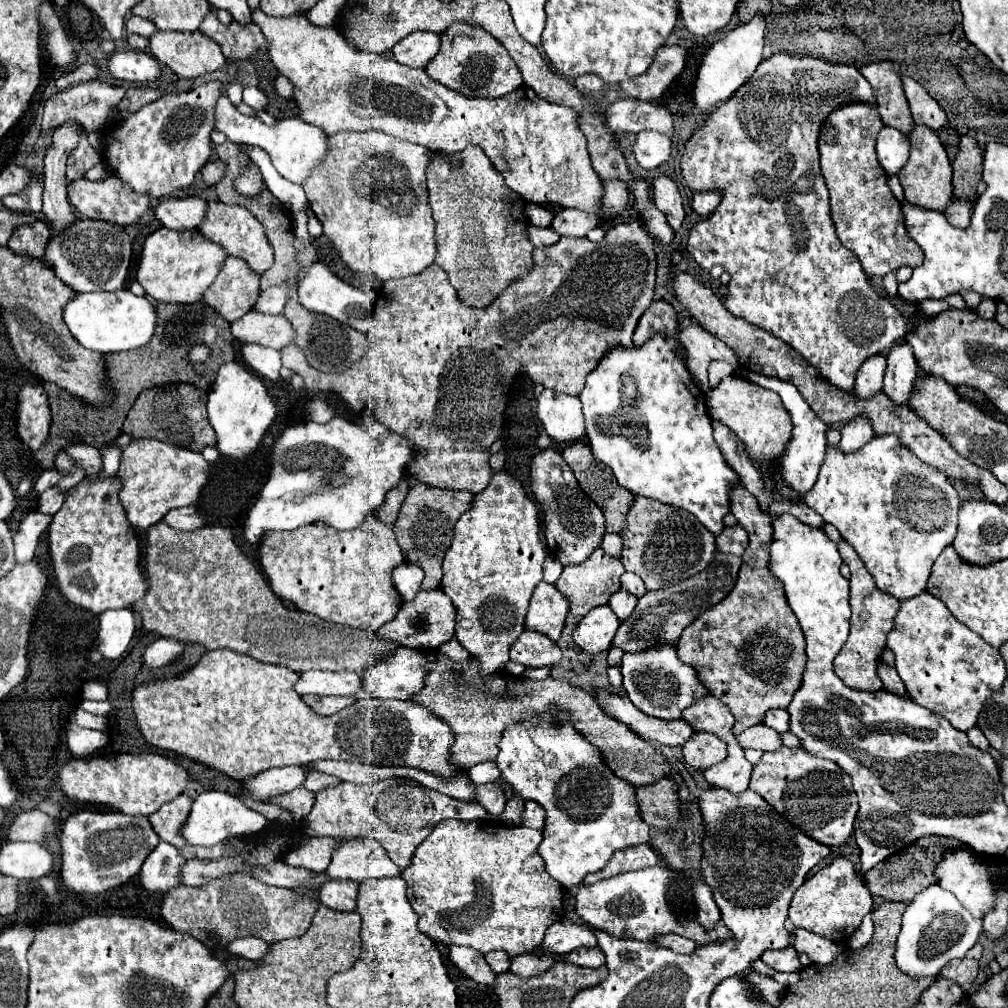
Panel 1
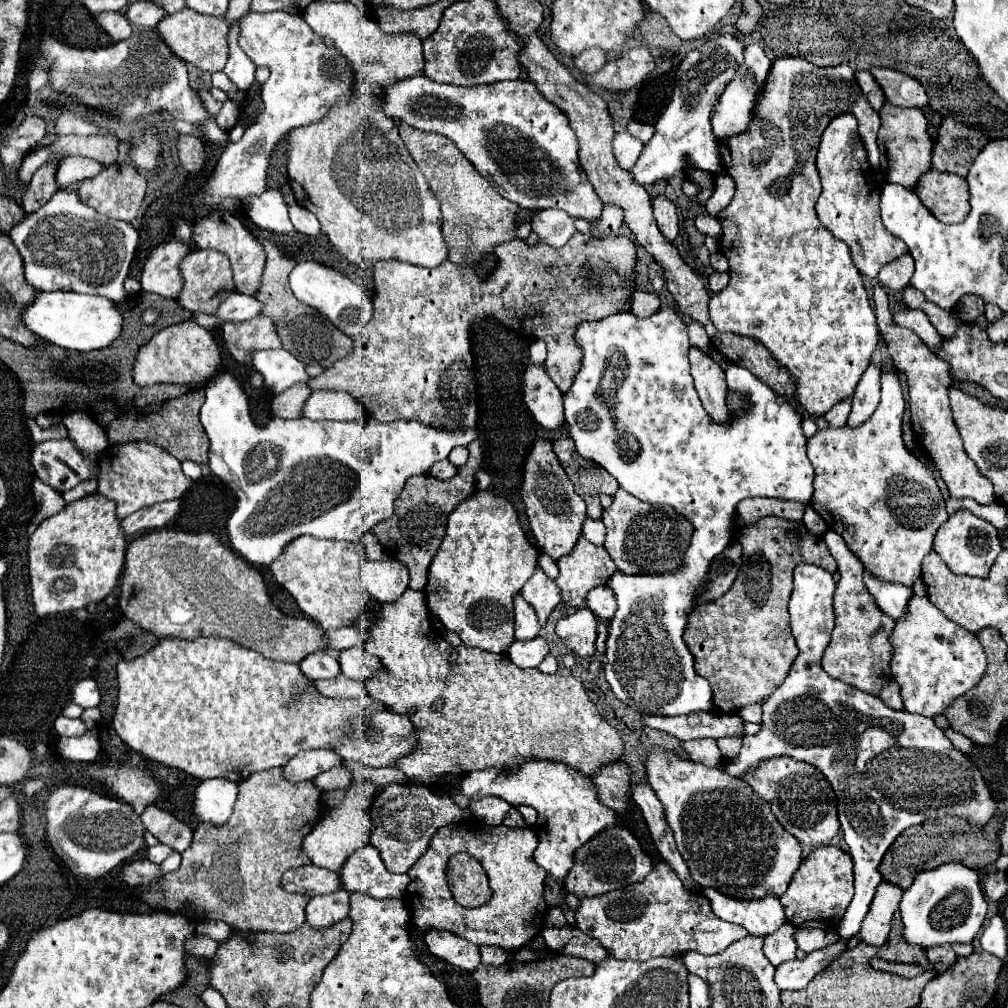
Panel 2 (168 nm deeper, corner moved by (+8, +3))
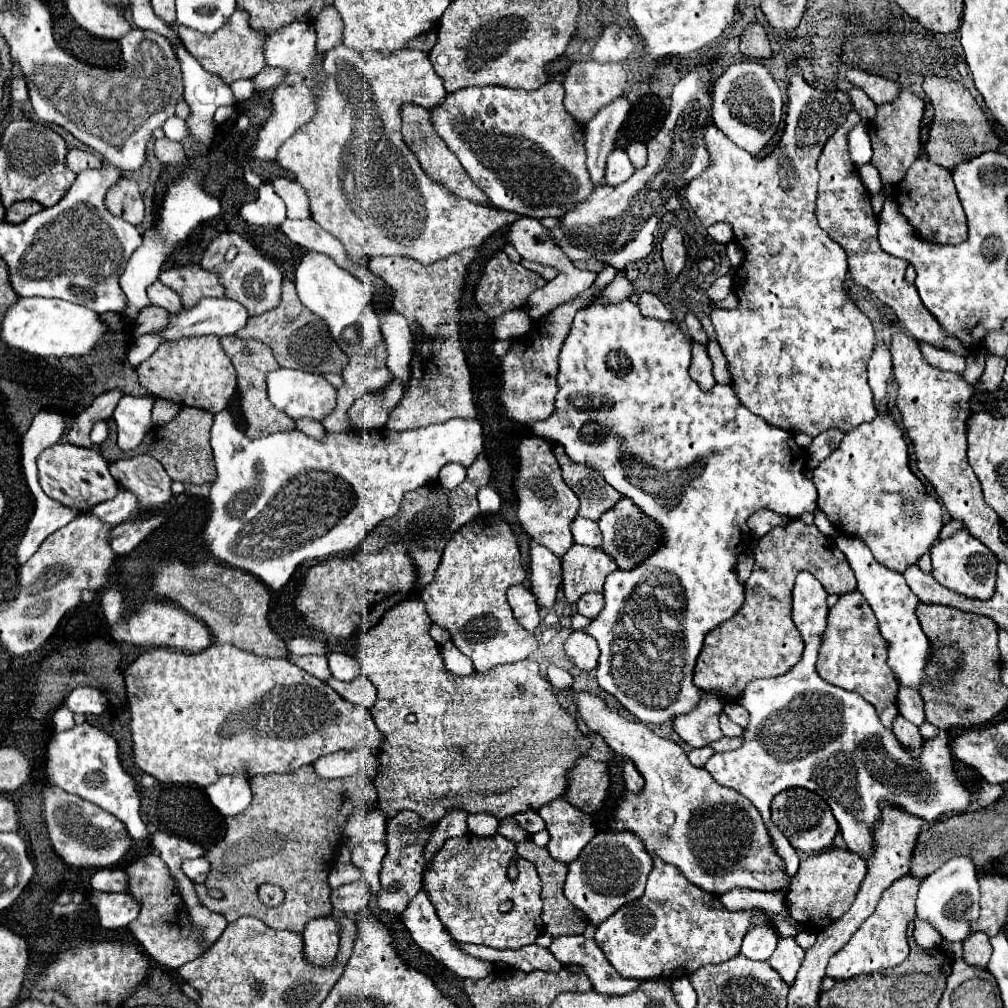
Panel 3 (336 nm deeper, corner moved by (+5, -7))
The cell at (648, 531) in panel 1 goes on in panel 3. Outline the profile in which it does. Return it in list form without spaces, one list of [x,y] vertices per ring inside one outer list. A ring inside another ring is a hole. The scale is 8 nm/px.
[[[621,498],[611,510],[607,510],[599,520],[599,528],[603,534],[603,550],[611,558],[615,558],[621,570],[633,570],[635,566],[639,566],[639,562],[647,560],[647,556],[659,550],[661,542],[659,524],[653,522],[653,518],[647,518],[647,514],[643,514],[629,498]]]

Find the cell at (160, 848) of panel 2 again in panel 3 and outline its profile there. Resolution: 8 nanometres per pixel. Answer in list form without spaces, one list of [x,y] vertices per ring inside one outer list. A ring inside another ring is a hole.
[[[195,858],[195,860],[185,860],[181,864],[181,870],[195,882],[203,882],[203,878],[207,876],[209,870],[209,862],[203,858]]]

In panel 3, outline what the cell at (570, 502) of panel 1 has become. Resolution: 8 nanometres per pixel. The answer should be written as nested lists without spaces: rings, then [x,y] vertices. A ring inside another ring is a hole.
[[[531,436],[525,438],[517,450],[519,454],[519,474],[515,480],[517,498],[519,498],[519,522],[523,530],[541,546],[549,548],[553,554],[563,558],[563,554],[573,546],[571,522],[579,510],[579,498],[573,490],[563,482],[561,468],[553,456],[551,444],[543,438]]]

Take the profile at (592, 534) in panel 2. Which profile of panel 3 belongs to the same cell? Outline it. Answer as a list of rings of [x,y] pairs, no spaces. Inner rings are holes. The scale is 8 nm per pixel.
[[[577,516],[571,524],[571,532],[573,532],[575,544],[585,544],[591,548],[599,548],[603,544],[603,536],[599,534],[599,526],[593,520]]]

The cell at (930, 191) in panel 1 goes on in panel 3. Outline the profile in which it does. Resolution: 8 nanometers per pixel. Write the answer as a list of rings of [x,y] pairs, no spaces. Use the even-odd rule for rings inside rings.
[[[903,88],[899,98],[893,100],[891,104],[877,106],[877,116],[869,122],[869,136],[873,142],[871,164],[879,170],[883,184],[897,186],[905,178],[909,166],[915,160],[919,160],[923,148],[921,134],[919,134],[923,110],[925,110],[925,102],[917,98],[909,88]]]

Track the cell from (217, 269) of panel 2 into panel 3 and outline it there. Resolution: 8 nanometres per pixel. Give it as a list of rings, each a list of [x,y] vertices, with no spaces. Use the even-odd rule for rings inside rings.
[[[187,264],[177,266],[171,270],[165,270],[159,280],[173,288],[181,296],[183,308],[195,306],[203,298],[223,298],[223,284],[219,282],[219,274],[203,270],[199,264]]]

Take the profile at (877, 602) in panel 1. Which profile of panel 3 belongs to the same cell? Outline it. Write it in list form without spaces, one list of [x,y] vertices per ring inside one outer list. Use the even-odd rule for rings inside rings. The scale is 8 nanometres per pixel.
[[[857,590],[841,596],[829,610],[829,624],[823,634],[817,672],[825,682],[861,694],[869,704],[875,706],[881,722],[891,728],[891,722],[897,714],[899,682],[895,682],[895,676],[891,670],[887,670],[887,646],[883,646],[883,636],[879,634],[875,614]]]

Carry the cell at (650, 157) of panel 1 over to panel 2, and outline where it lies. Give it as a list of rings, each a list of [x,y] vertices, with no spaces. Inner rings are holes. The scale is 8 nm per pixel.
[[[618,132],[612,140],[612,150],[614,150],[616,162],[624,170],[628,170],[628,168],[632,168],[632,164],[636,164],[642,148],[644,148],[644,144],[640,144],[636,138],[628,136],[628,132]]]

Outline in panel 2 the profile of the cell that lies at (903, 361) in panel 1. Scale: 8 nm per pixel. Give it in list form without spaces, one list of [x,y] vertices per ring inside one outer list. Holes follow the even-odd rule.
[[[886,370],[882,372],[882,400],[880,400],[880,406],[876,408],[876,412],[864,422],[860,424],[858,428],[826,428],[826,430],[818,430],[810,440],[808,440],[808,458],[816,470],[816,478],[814,478],[814,496],[810,500],[810,506],[826,520],[828,528],[832,528],[834,532],[838,532],[844,542],[848,544],[848,548],[862,560],[864,568],[868,568],[868,572],[876,572],[876,576],[884,578],[884,580],[900,580],[902,584],[908,584],[912,586],[918,576],[920,576],[920,564],[922,564],[922,558],[932,550],[932,540],[938,532],[938,528],[948,520],[948,514],[946,514],[946,508],[944,508],[944,498],[940,494],[940,488],[932,476],[932,472],[916,458],[912,456],[906,446],[904,446],[904,440],[902,440],[902,416],[904,416],[904,396],[902,396],[902,388],[900,388],[900,382],[898,382],[898,374],[894,370]]]

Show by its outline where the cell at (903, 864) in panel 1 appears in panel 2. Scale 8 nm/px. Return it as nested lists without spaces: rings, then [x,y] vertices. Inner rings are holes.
[[[942,816],[942,818],[926,820],[918,826],[910,826],[904,834],[900,834],[892,842],[892,846],[884,854],[880,872],[884,880],[906,890],[910,888],[918,872],[936,868],[944,862],[960,860],[962,864],[968,864],[968,868],[986,870],[1000,856],[1000,842],[998,842],[998,832],[1002,830],[1000,824],[1002,820],[996,820],[996,816],[992,816],[992,820],[984,826],[970,824],[966,818],[960,818],[960,816]]]

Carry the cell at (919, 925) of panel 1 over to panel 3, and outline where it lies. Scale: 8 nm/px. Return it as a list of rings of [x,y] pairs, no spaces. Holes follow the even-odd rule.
[[[951,858],[951,862],[943,864],[931,876],[927,876],[919,886],[917,896],[917,918],[925,920],[931,928],[935,928],[943,940],[947,942],[965,942],[973,930],[971,922],[979,918],[979,880],[975,864],[969,858]]]

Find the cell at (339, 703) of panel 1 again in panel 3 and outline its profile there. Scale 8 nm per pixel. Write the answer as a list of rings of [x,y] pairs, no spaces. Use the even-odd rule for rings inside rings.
[[[357,676],[353,682],[341,682],[341,680],[335,680],[335,678],[329,678],[327,684],[347,702],[351,704],[359,704],[359,706],[365,706],[365,708],[371,708],[377,700],[375,696],[375,686],[373,682],[367,678],[367,676]]]

